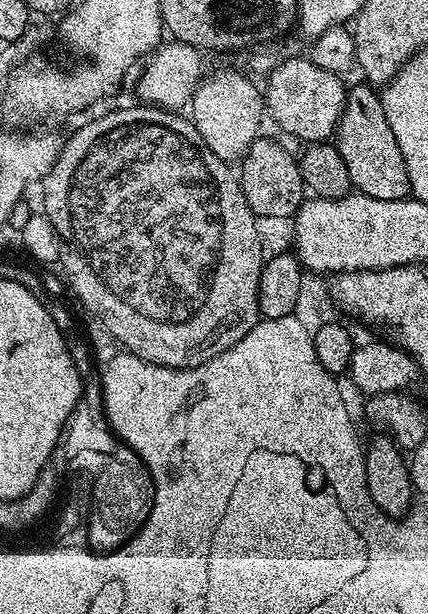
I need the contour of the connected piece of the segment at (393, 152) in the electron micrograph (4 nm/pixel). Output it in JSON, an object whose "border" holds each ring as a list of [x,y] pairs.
{"border":[[[360,83],[347,88],[347,101],[333,137],[335,149],[345,162],[345,170],[349,170],[355,192],[382,200],[408,199],[411,183],[405,170],[405,158],[401,158],[401,146],[397,146],[397,138],[393,138],[393,130],[389,130],[389,118],[385,118],[380,93],[371,84]]]}

